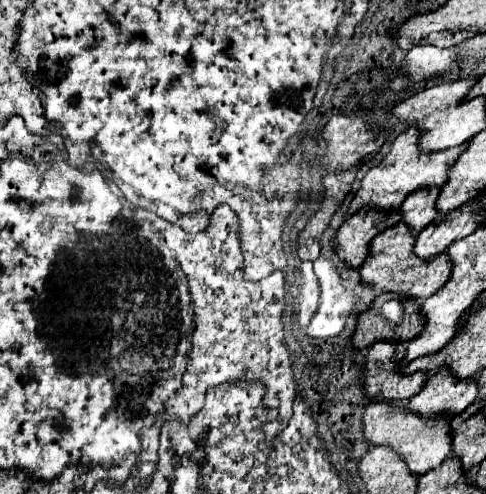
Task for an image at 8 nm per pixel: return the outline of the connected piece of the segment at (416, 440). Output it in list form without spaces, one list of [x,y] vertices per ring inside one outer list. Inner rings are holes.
[[[369,403],[363,413],[363,435],[367,443],[383,445],[395,451],[413,475],[423,475],[453,455],[449,441],[449,421],[423,421],[417,417],[417,413],[409,413],[399,405]]]

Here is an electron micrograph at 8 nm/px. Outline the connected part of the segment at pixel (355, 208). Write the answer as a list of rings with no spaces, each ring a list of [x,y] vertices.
[[[407,129],[405,133],[399,133],[393,139],[385,159],[379,165],[375,165],[373,169],[369,169],[367,175],[363,177],[359,191],[353,195],[351,205],[345,213],[345,219],[353,217],[355,213],[359,213],[365,207],[381,209],[385,213],[397,211],[401,207],[401,201],[405,201],[405,197],[411,191],[421,189],[425,185],[443,185],[447,165],[449,165],[449,161],[457,159],[461,149],[465,149],[465,143],[459,145],[459,147],[453,147],[453,149],[445,149],[445,151],[437,151],[437,153],[425,153],[425,151],[417,149],[417,131],[415,129]]]

